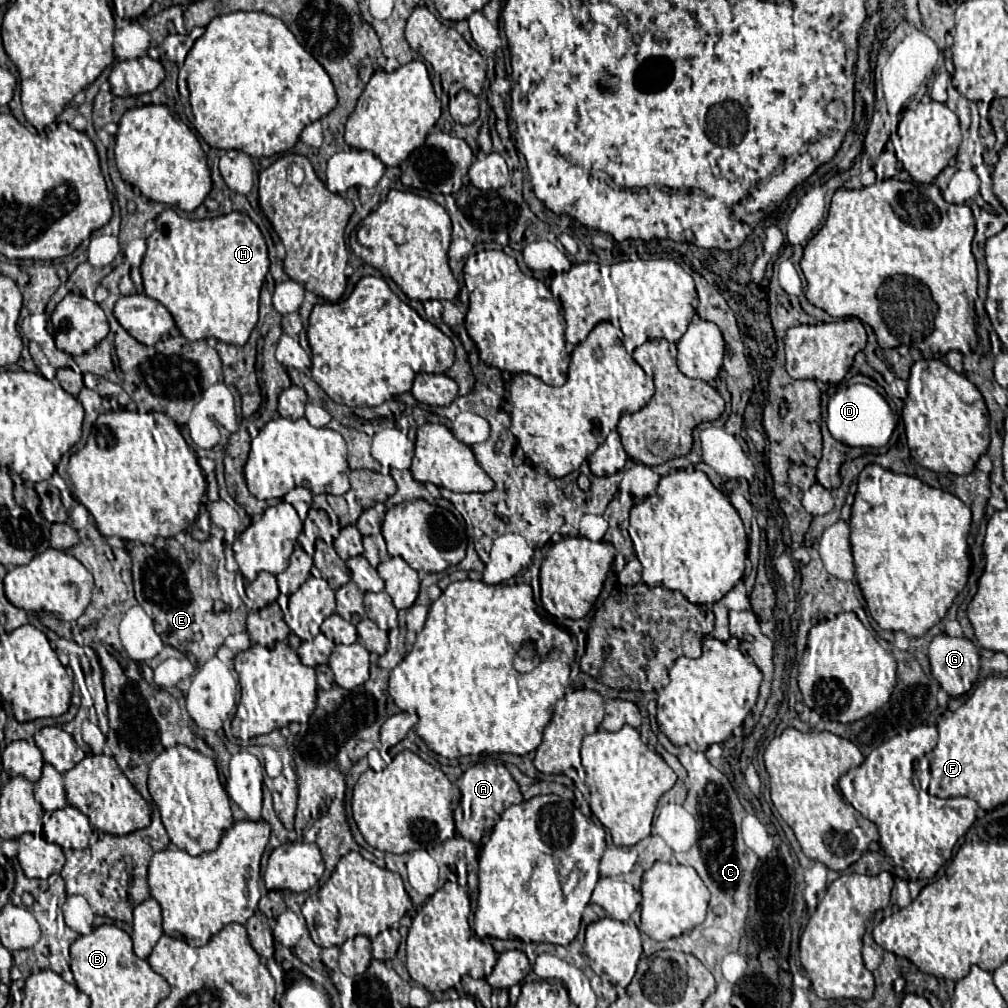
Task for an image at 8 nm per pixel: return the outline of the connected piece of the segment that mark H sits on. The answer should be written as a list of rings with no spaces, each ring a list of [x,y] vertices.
[[[166,209],[158,215],[156,219],[156,229],[154,233],[148,237],[148,249],[146,249],[146,255],[144,255],[144,261],[142,261],[142,279],[144,279],[144,293],[148,297],[154,297],[158,299],[174,317],[174,323],[176,327],[180,329],[180,333],[190,339],[190,341],[198,341],[198,339],[206,339],[206,337],[216,337],[218,341],[224,341],[224,343],[230,343],[230,345],[244,345],[256,325],[256,321],[259,319],[259,302],[260,302],[260,289],[264,285],[264,279],[266,279],[266,273],[270,268],[270,260],[268,257],[268,249],[260,229],[256,227],[256,223],[252,223],[252,219],[246,215],[246,213],[238,213],[238,211],[232,211],[228,215],[220,215],[220,217],[214,217],[214,219],[184,219],[180,217],[174,209]]]

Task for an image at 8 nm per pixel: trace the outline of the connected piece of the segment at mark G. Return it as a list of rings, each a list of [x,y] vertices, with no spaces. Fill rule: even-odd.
[[[936,635],[928,649],[934,679],[950,697],[968,693],[980,673],[980,655],[966,637]]]

